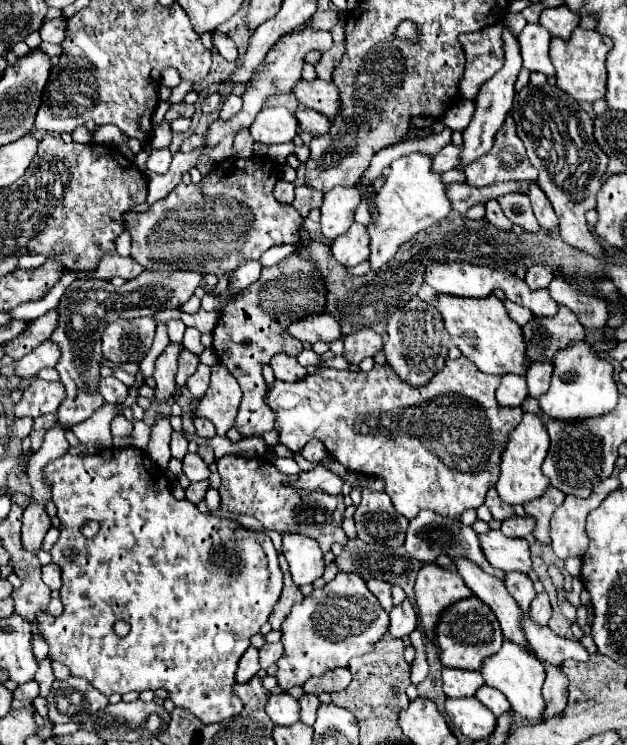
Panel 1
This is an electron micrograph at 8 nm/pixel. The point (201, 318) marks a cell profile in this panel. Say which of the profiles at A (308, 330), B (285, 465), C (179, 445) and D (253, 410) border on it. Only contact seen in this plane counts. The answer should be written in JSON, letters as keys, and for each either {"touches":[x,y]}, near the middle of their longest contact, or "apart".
{"A":"apart","B":"apart","C":"apart","D":{"touches":[216,322]}}

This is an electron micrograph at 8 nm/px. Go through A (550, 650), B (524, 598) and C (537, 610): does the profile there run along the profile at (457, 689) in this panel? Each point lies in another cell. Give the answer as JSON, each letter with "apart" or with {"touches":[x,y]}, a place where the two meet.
{"A":"apart","B":"apart","C":"apart"}

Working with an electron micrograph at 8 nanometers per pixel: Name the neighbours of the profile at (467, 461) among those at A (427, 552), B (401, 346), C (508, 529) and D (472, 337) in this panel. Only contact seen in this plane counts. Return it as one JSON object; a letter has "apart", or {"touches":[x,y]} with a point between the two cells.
{"A":{"touches":[435,512]},"B":{"touches":[409,382]},"C":"apart","D":{"touches":[478,368]}}

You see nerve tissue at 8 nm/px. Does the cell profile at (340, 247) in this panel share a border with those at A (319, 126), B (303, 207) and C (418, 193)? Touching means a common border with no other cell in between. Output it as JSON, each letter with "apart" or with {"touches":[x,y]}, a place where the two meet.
{"A":"apart","B":"apart","C":{"touches":[369,242]}}

